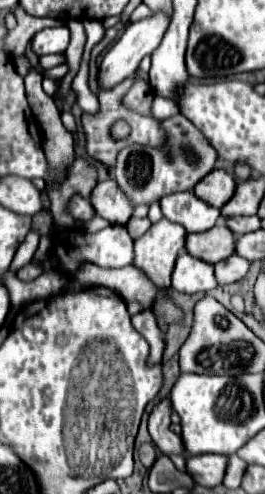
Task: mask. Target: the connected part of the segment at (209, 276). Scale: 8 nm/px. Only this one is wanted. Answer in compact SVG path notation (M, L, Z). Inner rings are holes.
M182 252L172 272L172 286L178 292L188 292L188 294L208 292L218 286L214 278L214 266L210 262L190 256L188 252ZM176 276L178 276L178 282L176 282Z

